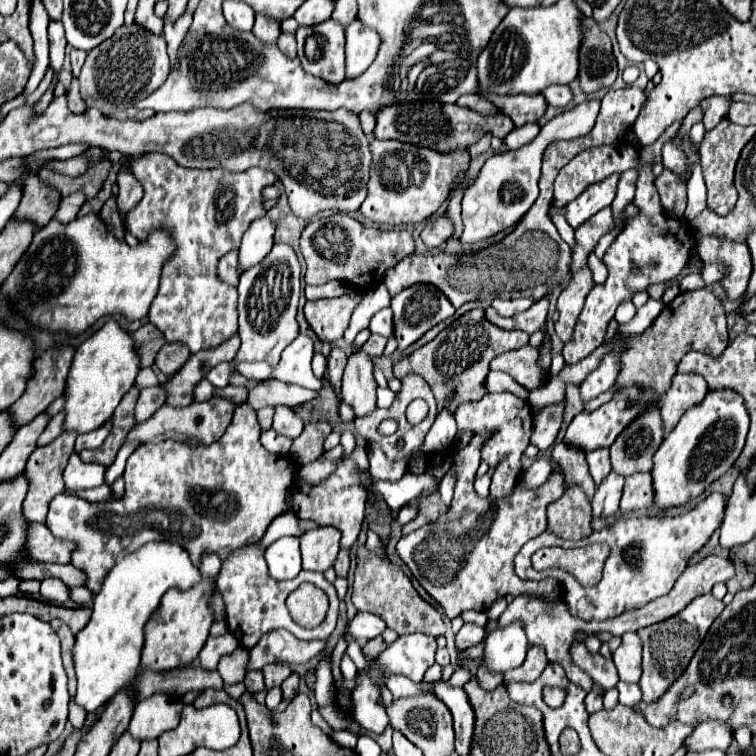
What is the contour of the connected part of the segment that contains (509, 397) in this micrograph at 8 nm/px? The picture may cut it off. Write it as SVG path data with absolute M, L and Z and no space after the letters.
M509 391L487 393L479 401L465 401L457 405L455 419L457 419L459 431L469 431L469 433L489 431L491 433L481 447L481 459L487 465L495 467L495 477L491 479L489 488L490 497L491 499L503 499L510 495L521 473L521 455L525 447L529 445L529 435L531 435L531 425L533 425L533 413L529 403Z

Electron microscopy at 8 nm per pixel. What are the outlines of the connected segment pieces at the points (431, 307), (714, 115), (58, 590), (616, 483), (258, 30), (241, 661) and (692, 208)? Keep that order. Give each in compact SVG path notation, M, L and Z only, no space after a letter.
M417 283L417 285L411 285L409 289L403 289L399 295L391 299L391 309L393 309L393 335L399 343L399 351L407 349L411 343L423 337L425 331L429 331L431 327L435 327L437 323L441 323L443 319L455 313L455 307L445 297L445 293L427 283Z
M719 95L703 99L699 103L699 107L703 111L703 125L705 125L705 129L713 129L721 119L725 119L731 103L733 103L731 97L719 97Z
M47 577L41 581L41 595L47 601L55 601L63 605L69 601L69 587L65 587L65 583L57 577Z
M611 471L605 481L597 487L595 497L591 499L593 505L593 519L603 519L619 509L619 499L621 499L621 489L623 489L623 477L619 477L615 471Z
M257 15L255 17L255 27L253 27L253 35L257 39L261 39L263 43L271 45L271 43L277 43L277 37L279 37L279 23L273 21L271 17L265 17L265 15Z
M237 653L223 655L217 665L217 671L221 673L221 677L227 685L237 683L237 681L243 681L243 677L245 677L245 663L247 663L247 657L237 657Z
M700 162L695 164L687 183L687 206L684 212L686 219L693 220L706 207L706 185L702 176Z

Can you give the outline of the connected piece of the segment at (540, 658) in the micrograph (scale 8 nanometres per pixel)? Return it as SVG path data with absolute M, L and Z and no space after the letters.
M533 645L527 651L527 657L525 657L525 661L523 661L521 667L503 673L503 685L513 683L513 681L535 681L541 675L541 671L545 669L547 663L549 661L545 657L545 651L539 645Z

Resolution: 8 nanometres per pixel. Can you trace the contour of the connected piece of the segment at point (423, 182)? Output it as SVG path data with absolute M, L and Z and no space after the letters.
M371 139L369 149L373 155L367 197L359 207L359 213L371 221L387 223L387 225L409 225L429 219L437 213L443 201L451 193L451 185L455 179L467 171L469 153L437 153L419 145L401 143L401 141L379 141Z

